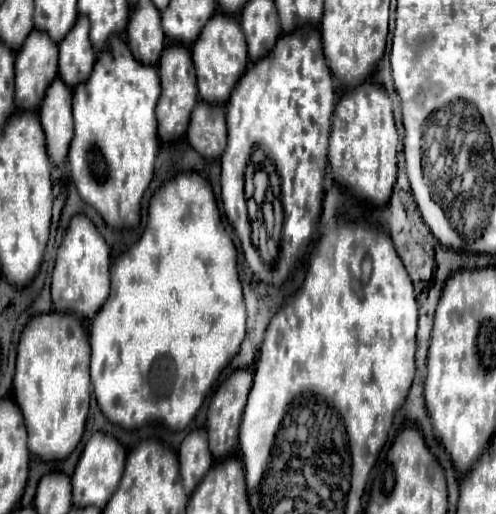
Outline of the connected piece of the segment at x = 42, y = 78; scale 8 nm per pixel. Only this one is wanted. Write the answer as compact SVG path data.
M30 31L26 43L16 51L16 105L22 109L38 109L46 87L58 75L58 43L54 43L44 31Z

